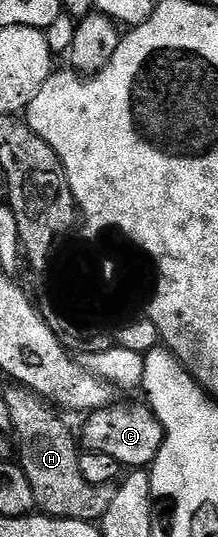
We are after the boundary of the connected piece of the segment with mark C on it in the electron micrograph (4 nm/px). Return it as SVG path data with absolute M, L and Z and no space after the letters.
M129 401L126 405L108 403L99 409L92 410L86 416L89 418L81 425L80 444L88 451L99 451L103 455L111 455L111 459L115 459L121 467L152 465L165 438L165 428L161 426L148 404L138 401Z

